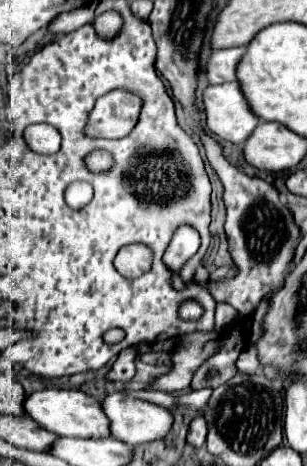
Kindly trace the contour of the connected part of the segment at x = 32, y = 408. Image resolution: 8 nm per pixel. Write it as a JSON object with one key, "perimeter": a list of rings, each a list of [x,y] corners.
{"perimeter":[[[45,388],[31,394],[25,400],[25,412],[43,426],[45,430],[55,432],[57,436],[71,436],[71,438],[109,438],[111,424],[103,414],[101,402],[81,390],[61,390],[61,388]]]}

